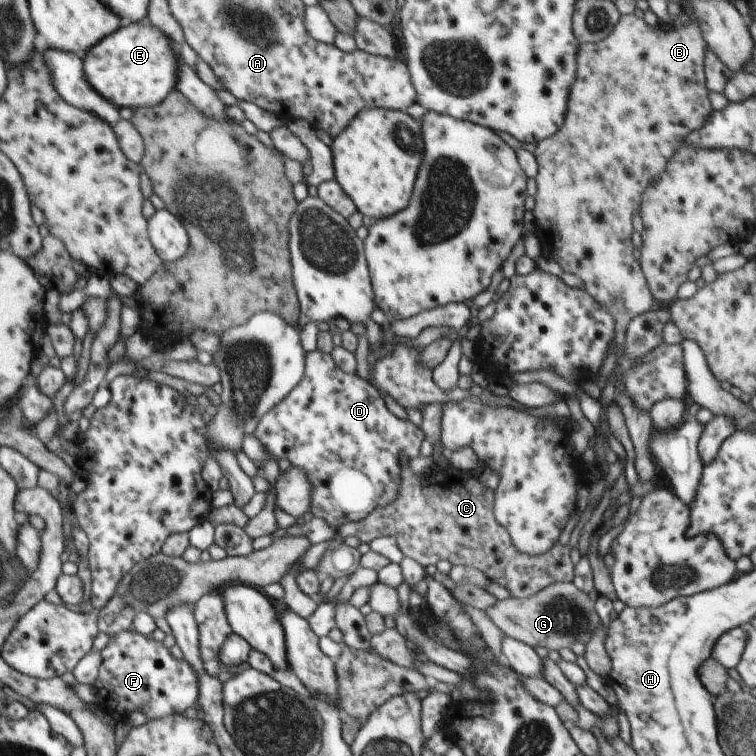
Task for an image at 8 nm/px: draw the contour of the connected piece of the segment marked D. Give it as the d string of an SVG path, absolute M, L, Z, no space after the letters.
M314 350L305 354L305 372L300 383L274 408L270 409L258 422L258 426L254 428L253 434L260 444L266 448L268 452L268 460L274 459L278 462L281 459L287 459L292 468L302 468L308 476L308 482L310 482L310 509L309 511L314 514L314 517L324 520L329 526L338 530L340 526L347 524L348 522L357 522L363 520L378 506L388 506L390 502L397 501L398 488L400 488L400 456L404 454L409 460L413 457L418 457L420 453L420 446L422 441L425 440L425 429L415 426L410 420L400 420L396 418L392 412L388 411L383 396L378 394L378 390L372 386L368 381L362 380L356 374L346 374L332 359L330 353L324 353L320 350Z

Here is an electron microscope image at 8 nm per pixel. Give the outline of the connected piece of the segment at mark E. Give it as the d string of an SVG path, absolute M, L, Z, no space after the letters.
M146 20L124 23L93 46L82 60L88 82L119 107L135 110L156 106L176 90L179 58L165 32Z

